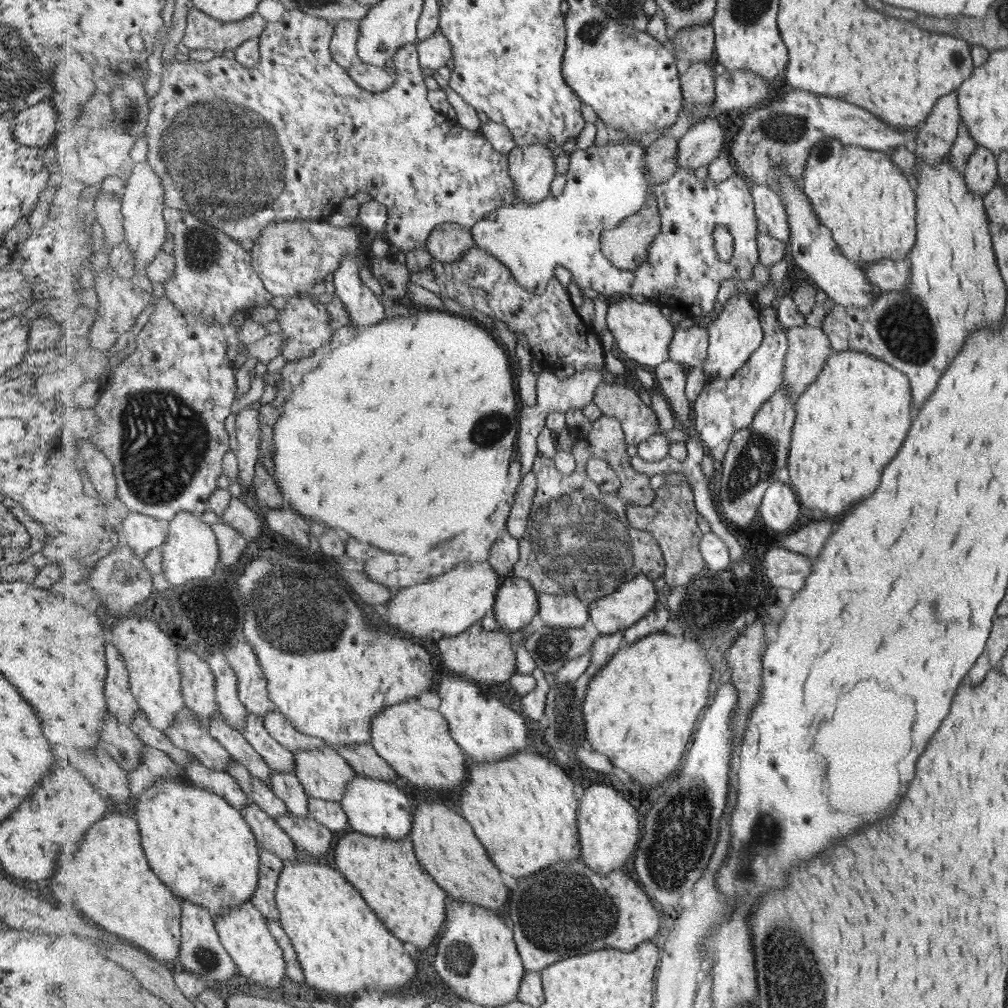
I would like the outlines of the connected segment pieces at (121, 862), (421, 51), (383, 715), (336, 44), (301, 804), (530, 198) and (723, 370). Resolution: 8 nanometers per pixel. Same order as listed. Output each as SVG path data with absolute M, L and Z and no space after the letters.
M111 808L113 812L87 834L79 854L59 854L55 872L49 878L49 886L41 890L53 892L57 902L75 906L109 932L145 950L154 959L170 964L179 958L182 950L182 901L163 882L147 862L141 846L142 833L136 816L131 810Z
M438 31L428 40L418 44L419 64L423 67L438 71L454 60L454 51L447 36Z
M417 699L386 706L374 718L371 744L401 777L433 792L451 792L466 782L470 759L455 741L450 723L439 709L421 706Z
M339 20L331 40L330 50L333 58L346 69L360 60L357 54L357 41L361 37L360 22L355 20Z
M273 771L269 785L274 793L285 801L290 813L297 816L310 814L308 807L310 796L306 793L295 772Z
M535 143L515 147L509 154L510 175L518 190L519 202L533 204L551 194L551 184L558 174L553 150Z
M756 293L733 295L724 304L718 317L707 327L710 332L708 359L703 368L708 376L707 382L713 379L730 379L750 360L750 356L765 340L764 328Z

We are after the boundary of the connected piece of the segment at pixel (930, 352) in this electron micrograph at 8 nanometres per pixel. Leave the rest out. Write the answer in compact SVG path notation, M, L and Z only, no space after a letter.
M948 154L934 165L915 157L914 183L915 194L918 194L917 244L907 256L910 262L910 281L906 291L878 291L877 298L869 309L836 304L821 326L829 335L835 352L866 352L907 374L910 393L914 397L914 407L917 410L934 392L937 379L950 366L966 338L977 329L998 329L1003 306L1006 306L1006 286L1001 282L1000 272L997 272L997 256L993 256L994 250L991 250L993 240L989 240L987 234L983 196L972 193L967 188L962 172L951 166Z

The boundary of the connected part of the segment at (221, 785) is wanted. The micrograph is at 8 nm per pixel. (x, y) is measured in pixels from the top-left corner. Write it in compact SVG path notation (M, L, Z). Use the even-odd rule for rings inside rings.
M197 758L185 766L188 780L198 787L226 797L235 808L241 810L251 802L248 794L240 787L238 780L228 771L215 770L205 766Z

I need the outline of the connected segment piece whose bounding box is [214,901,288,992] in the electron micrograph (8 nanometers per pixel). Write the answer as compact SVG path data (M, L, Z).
M252 901L244 902L230 913L223 913L214 917L222 944L227 953L234 959L240 975L257 981L259 987L273 988L281 992L284 991L281 986L283 978L287 976L287 962L284 958L283 950L277 943L275 936L269 929L266 916L254 905Z

